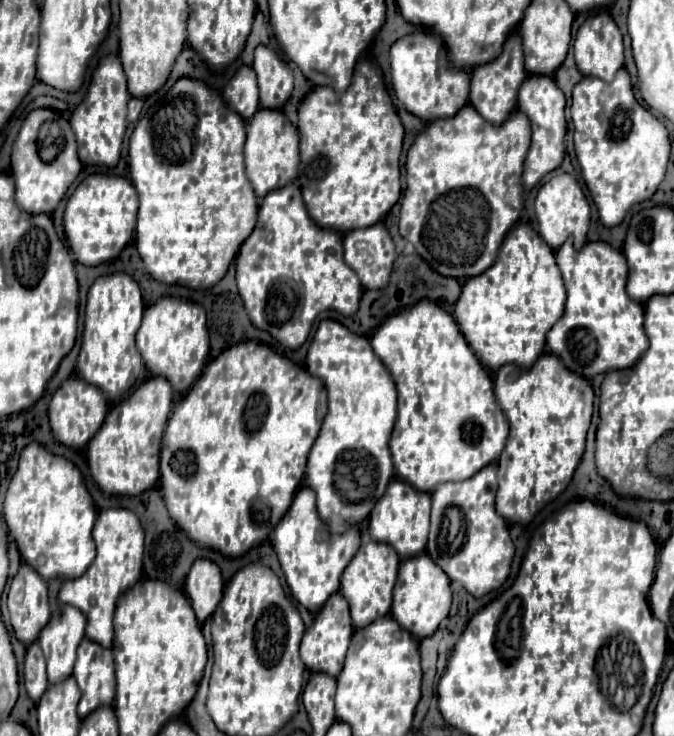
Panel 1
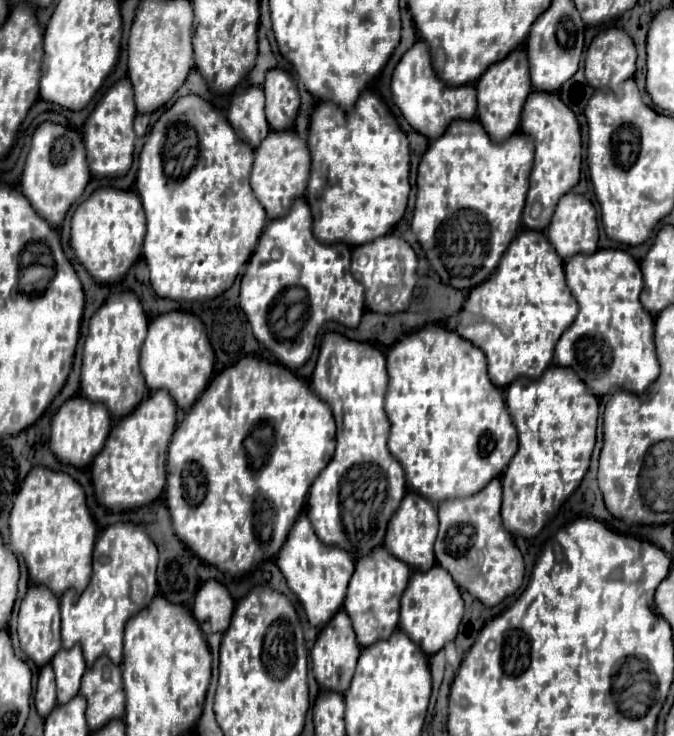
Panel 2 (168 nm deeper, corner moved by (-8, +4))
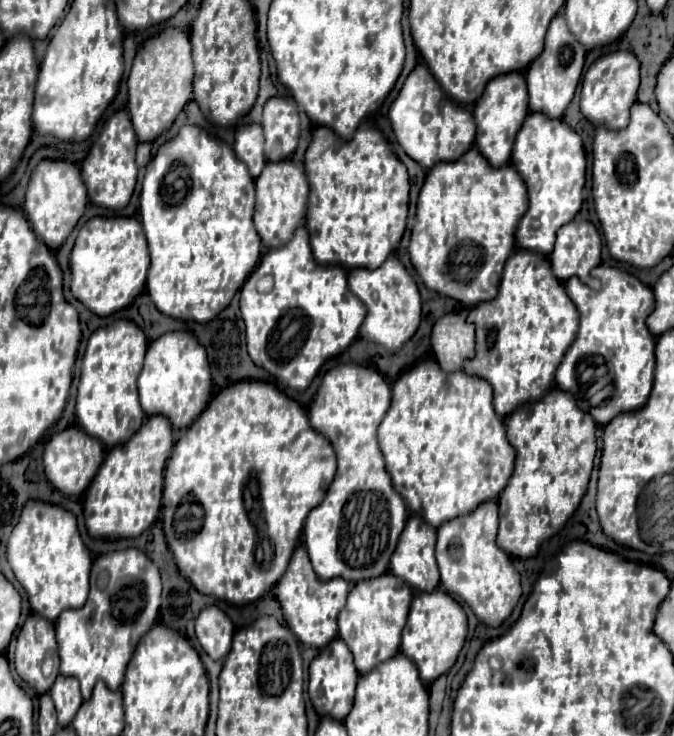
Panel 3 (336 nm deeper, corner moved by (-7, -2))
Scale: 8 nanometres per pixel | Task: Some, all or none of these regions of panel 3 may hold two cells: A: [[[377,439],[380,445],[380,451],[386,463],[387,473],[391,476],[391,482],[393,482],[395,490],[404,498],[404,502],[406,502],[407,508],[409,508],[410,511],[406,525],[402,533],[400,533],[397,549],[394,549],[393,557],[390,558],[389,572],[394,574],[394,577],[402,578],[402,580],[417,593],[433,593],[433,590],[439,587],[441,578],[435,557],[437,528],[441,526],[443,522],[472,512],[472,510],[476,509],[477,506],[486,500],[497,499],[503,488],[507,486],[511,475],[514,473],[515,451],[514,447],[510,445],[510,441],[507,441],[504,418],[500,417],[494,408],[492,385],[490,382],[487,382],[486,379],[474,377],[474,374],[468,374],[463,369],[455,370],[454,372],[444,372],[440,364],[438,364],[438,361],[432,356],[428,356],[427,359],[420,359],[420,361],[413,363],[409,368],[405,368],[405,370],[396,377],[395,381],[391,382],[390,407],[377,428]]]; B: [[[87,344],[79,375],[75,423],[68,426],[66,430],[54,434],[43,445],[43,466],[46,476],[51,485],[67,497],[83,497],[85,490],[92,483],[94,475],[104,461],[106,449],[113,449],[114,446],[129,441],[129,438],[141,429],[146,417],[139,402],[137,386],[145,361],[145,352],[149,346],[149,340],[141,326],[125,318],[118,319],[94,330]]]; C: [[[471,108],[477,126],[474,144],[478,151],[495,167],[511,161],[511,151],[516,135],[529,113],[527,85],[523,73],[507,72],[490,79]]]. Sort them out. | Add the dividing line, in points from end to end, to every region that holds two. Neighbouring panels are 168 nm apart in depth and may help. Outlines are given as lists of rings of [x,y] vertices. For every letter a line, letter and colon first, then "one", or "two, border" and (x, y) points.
A: two, border (410, 513), (417, 513), (436, 529)
B: two, border (75, 422), (84, 432), (95, 437), (106, 448)
C: one

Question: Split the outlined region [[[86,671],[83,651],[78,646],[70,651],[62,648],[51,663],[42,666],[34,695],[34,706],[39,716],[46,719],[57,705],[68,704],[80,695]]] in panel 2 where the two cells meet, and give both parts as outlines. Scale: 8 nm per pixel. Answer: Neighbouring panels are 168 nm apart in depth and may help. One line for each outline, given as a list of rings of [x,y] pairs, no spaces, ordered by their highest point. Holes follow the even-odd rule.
[[[76,646],[70,651],[62,648],[55,654],[51,666],[56,678],[56,698],[58,705],[68,704],[80,695],[83,675],[87,671],[83,651]]]
[[[51,663],[40,668],[34,706],[41,718],[46,719],[58,705],[56,698],[56,678]]]

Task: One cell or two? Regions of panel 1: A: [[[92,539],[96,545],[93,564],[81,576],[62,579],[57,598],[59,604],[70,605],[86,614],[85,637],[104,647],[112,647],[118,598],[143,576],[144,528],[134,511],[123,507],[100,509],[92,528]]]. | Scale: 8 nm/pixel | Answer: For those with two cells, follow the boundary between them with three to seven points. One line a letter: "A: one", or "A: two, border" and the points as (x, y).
A: one

